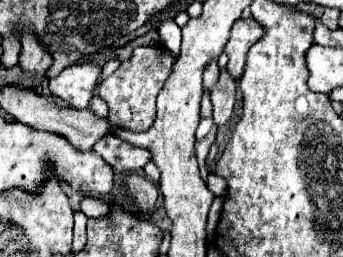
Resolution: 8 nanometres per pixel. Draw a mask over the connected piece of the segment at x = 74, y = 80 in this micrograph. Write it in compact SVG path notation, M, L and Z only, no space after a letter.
M70 65L58 77L50 79L48 87L54 97L66 101L70 107L86 109L94 97L100 75L102 67L98 65Z

